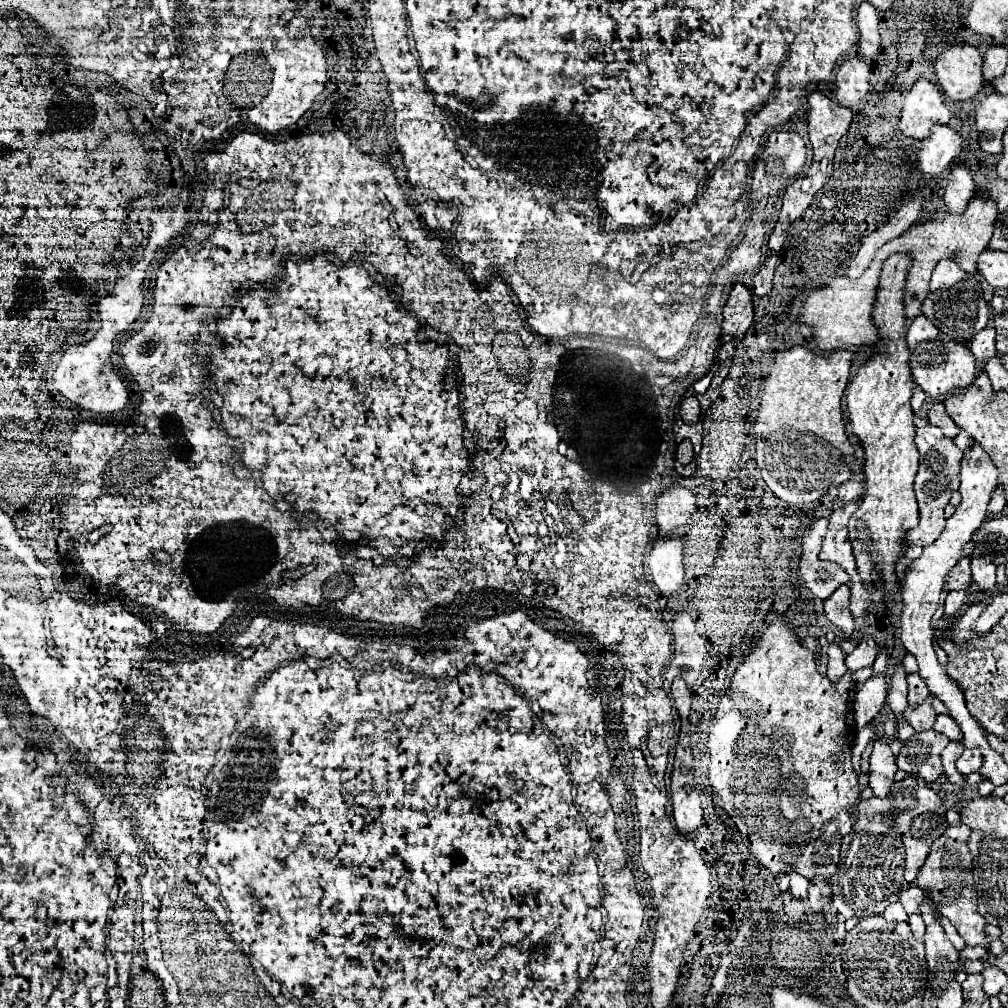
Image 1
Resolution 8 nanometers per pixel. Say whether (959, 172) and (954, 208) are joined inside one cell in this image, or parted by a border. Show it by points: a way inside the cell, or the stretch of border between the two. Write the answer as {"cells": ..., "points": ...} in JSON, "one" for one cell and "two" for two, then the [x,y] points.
{"cells":"one","points":[[963,191]]}

